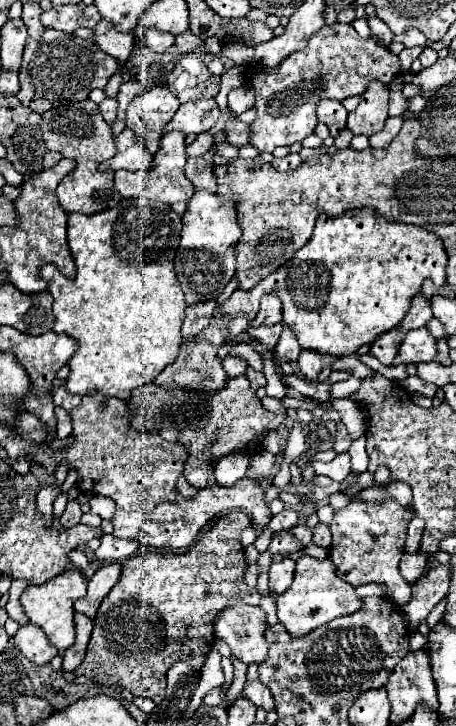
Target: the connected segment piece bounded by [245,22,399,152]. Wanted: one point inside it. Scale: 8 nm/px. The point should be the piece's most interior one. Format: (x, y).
(336, 62)

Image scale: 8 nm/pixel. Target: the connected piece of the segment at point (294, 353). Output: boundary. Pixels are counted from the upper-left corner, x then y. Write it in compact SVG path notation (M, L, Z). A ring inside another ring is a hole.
M285 328L283 334L281 334L281 338L279 338L279 342L277 342L277 346L275 346L275 358L277 358L277 362L279 364L293 362L293 360L297 360L299 352L301 352L301 346L299 346L295 334L289 328Z

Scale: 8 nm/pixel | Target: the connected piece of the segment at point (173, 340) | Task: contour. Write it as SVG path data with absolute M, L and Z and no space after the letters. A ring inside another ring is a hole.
M125 198L115 208L103 210L95 216L83 216L77 212L69 214L67 240L77 266L77 276L65 278L53 274L47 282L49 292L53 294L53 330L79 342L77 352L69 360L71 372L65 388L71 394L103 392L127 400L131 390L153 382L155 376L179 354L179 328L187 304L173 270L173 258L181 240L181 218L167 204L145 198Z

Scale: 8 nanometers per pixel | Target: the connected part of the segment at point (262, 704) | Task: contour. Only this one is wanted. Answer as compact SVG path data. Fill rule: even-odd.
M251 664L247 668L247 682L243 688L243 696L247 696L257 708L273 710L273 696L269 692L269 688L257 678L257 666L255 664Z

